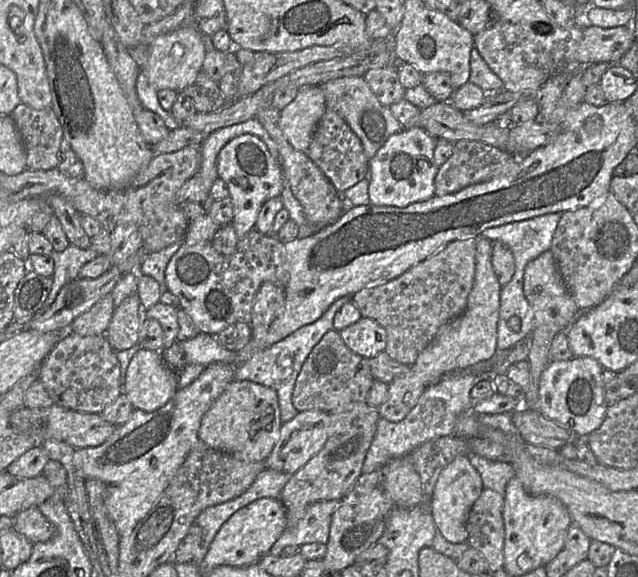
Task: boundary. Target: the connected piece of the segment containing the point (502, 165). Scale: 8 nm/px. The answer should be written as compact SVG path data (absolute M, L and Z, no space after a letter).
M470 139L458 140L454 142L450 158L439 167L434 181L435 195L443 196L455 193L468 186L490 180L508 171L520 157L522 156L515 156L481 141Z

